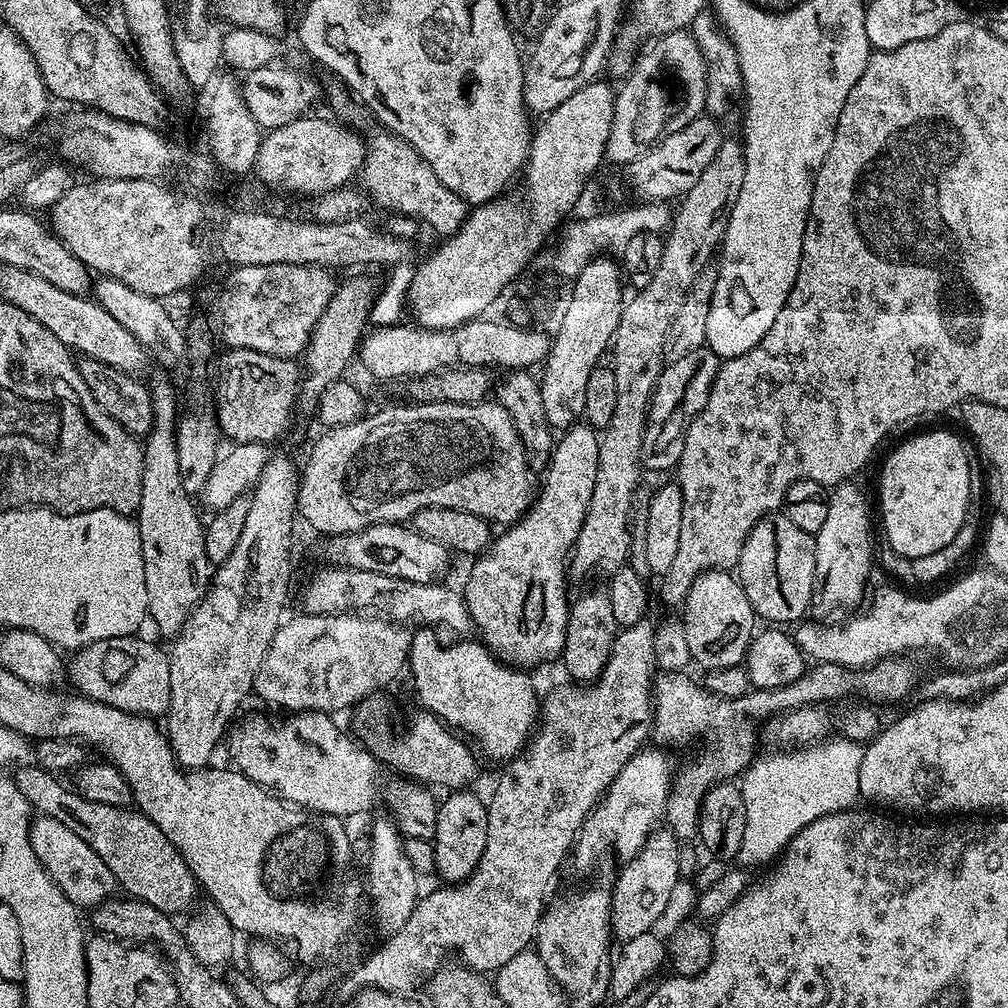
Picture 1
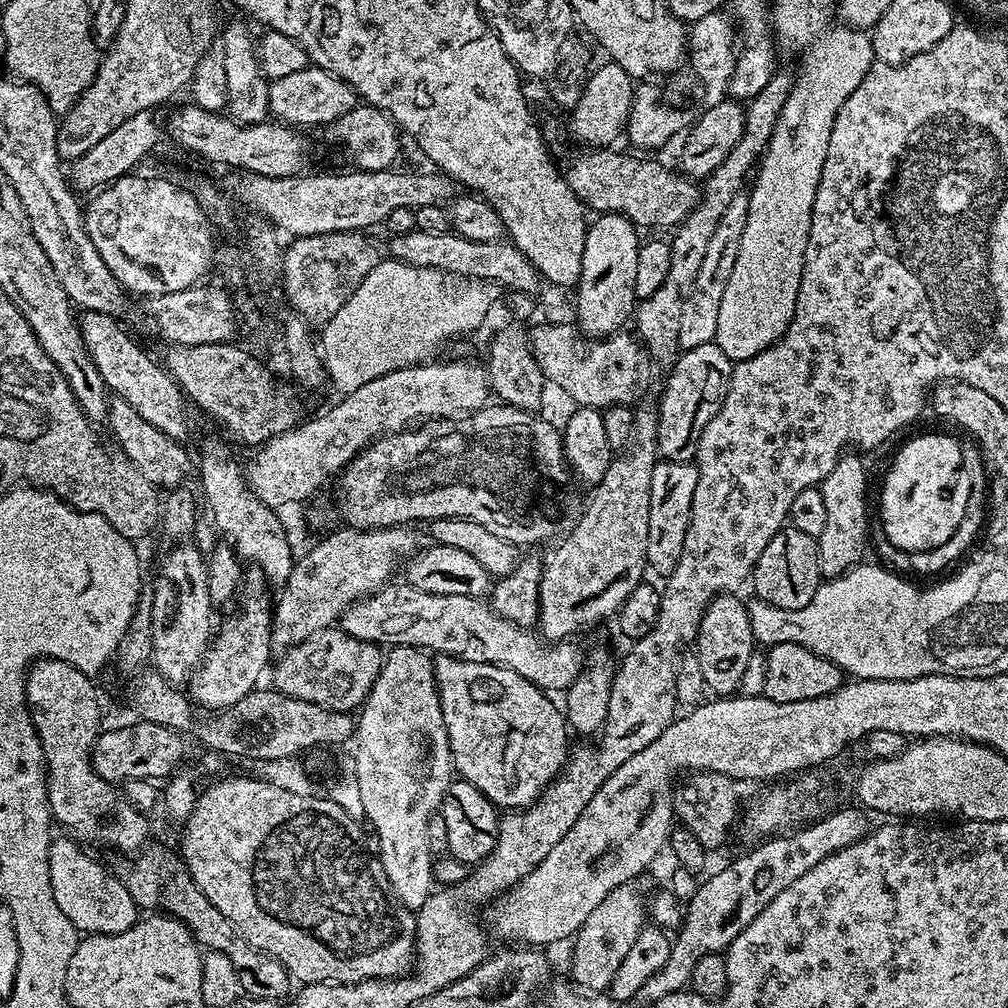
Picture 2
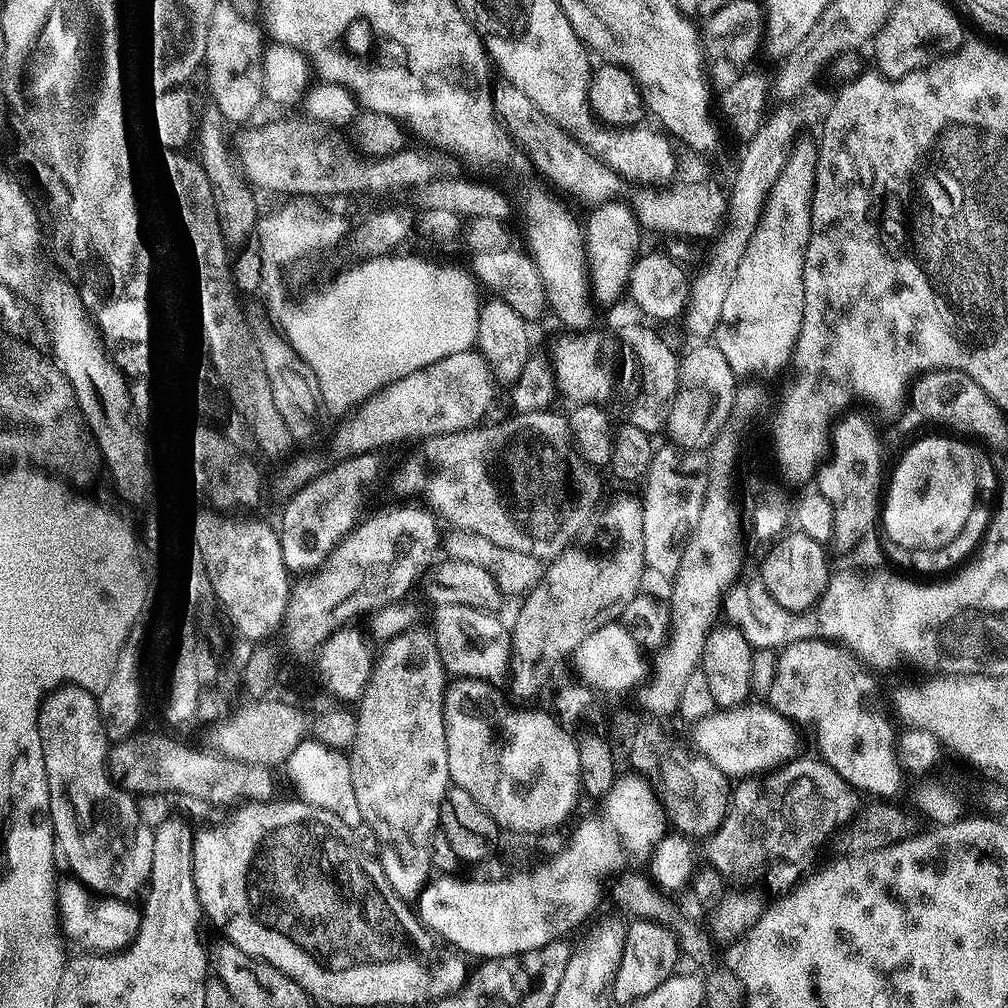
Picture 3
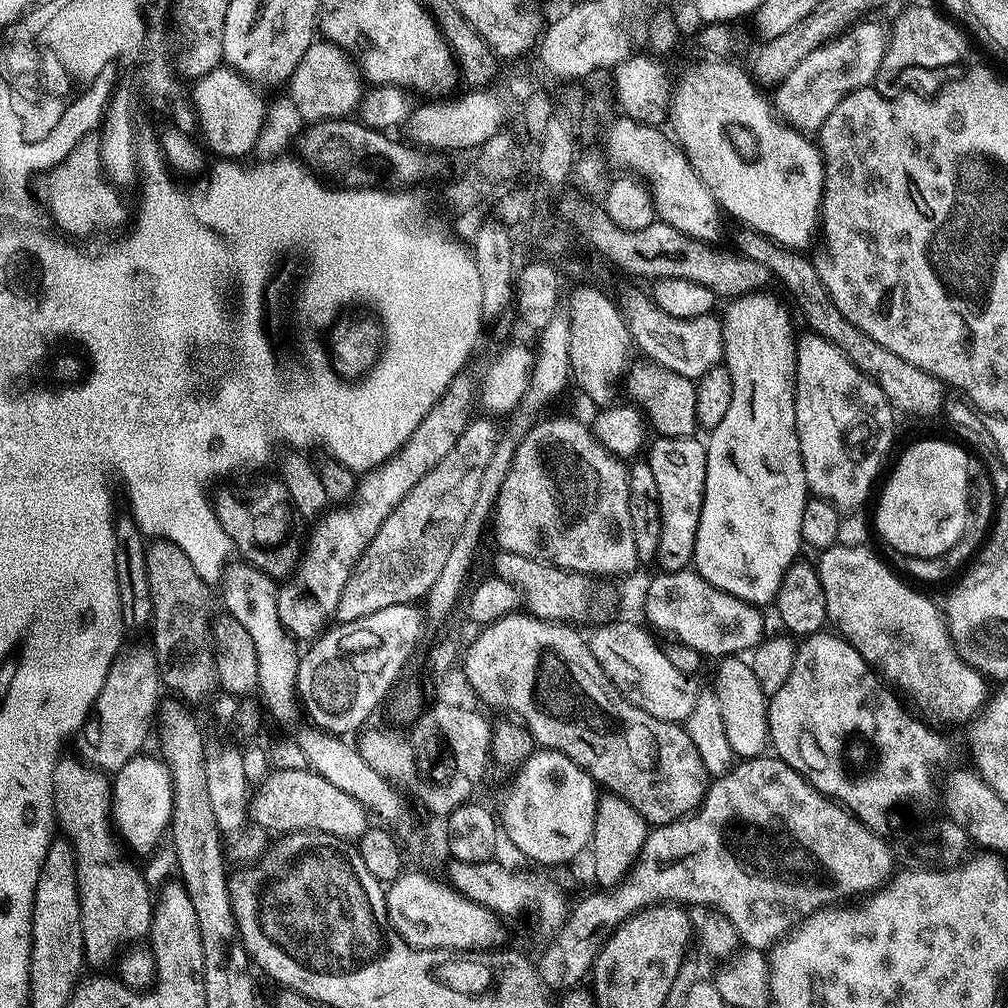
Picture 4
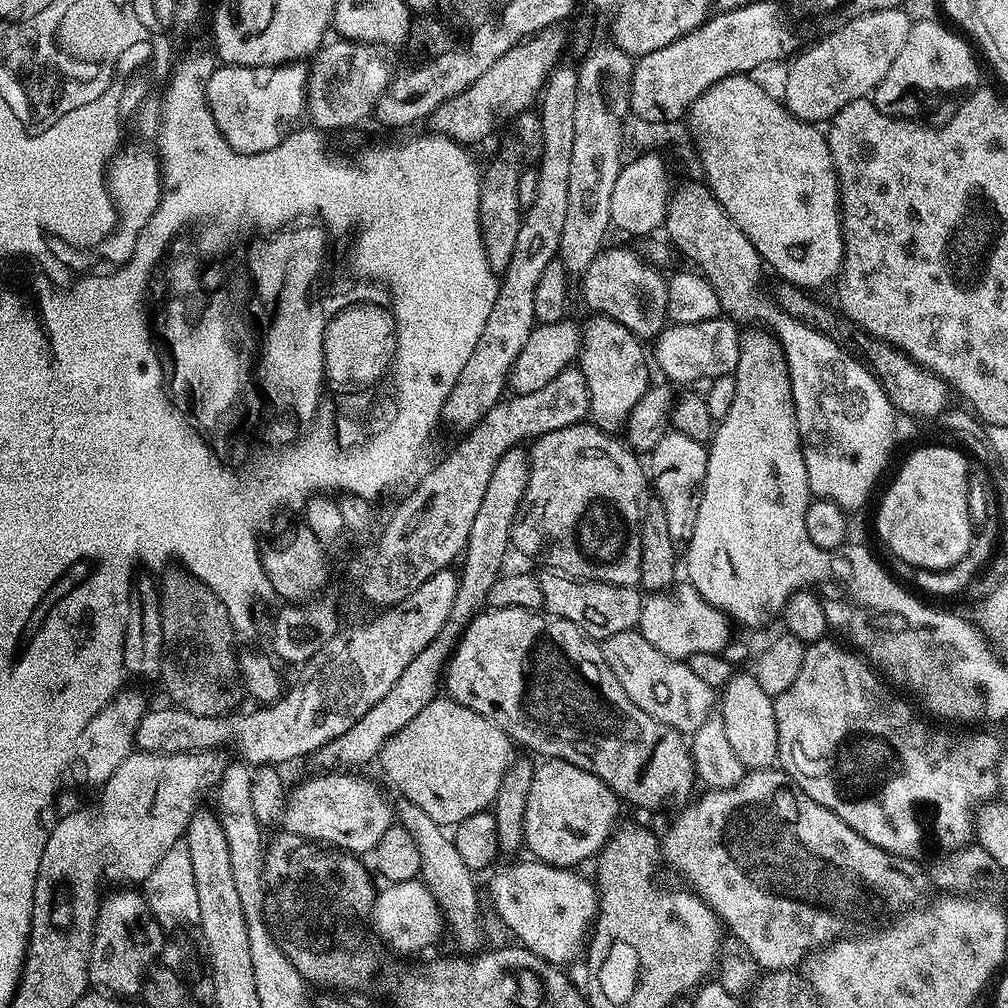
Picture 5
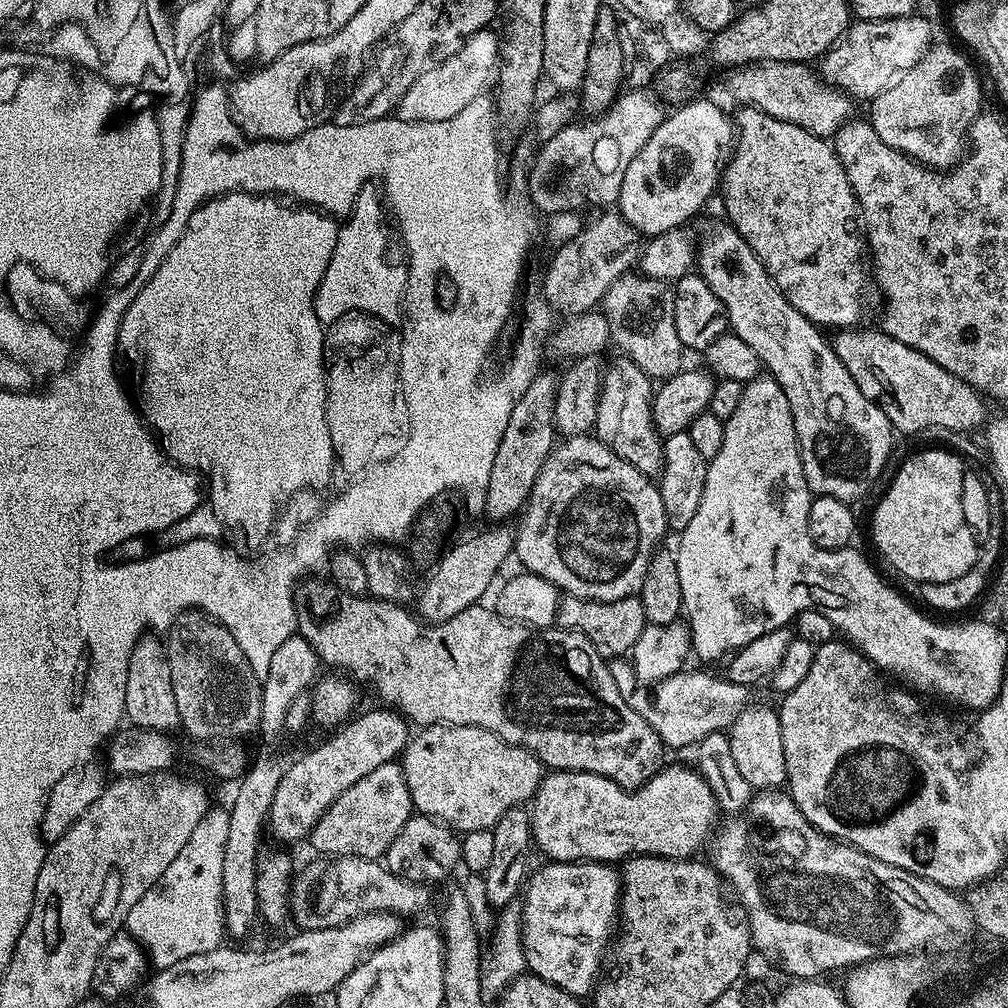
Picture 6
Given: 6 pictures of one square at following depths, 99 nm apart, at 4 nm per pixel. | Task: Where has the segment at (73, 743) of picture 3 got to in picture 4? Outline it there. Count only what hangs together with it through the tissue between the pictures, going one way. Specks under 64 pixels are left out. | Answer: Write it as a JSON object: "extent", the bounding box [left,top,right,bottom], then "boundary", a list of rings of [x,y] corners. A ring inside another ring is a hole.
{"extent":[52,758,154,965],"boundary":[[[67,758],[57,760],[52,779],[52,797],[56,803],[56,823],[59,831],[65,832],[61,833],[76,851],[76,889],[80,895],[84,958],[89,965],[92,965],[104,964],[112,955],[115,957],[120,944],[127,945],[129,942],[143,941],[140,939],[143,936],[145,939],[151,933],[154,892],[144,878],[141,865],[136,865],[124,853],[125,845],[112,819],[112,786],[109,777],[100,768],[91,763],[85,763],[80,760],[67,760]]]}

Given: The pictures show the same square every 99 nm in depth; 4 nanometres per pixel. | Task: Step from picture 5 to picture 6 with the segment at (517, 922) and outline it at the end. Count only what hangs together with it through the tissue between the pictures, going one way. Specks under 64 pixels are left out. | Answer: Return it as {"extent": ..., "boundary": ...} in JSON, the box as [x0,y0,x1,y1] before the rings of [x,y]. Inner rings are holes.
{"extent":[518,859,620,997],"boundary":[[[583,859],[544,862],[544,865],[534,872],[527,877],[522,889],[524,905],[519,905],[518,908],[520,940],[524,944],[527,971],[566,990],[571,996],[587,997],[587,992],[589,991],[589,995],[597,987],[596,975],[600,972],[600,959],[604,956],[608,939],[609,944],[613,939],[614,929],[618,924],[620,878],[617,869],[608,862],[589,862]]]}

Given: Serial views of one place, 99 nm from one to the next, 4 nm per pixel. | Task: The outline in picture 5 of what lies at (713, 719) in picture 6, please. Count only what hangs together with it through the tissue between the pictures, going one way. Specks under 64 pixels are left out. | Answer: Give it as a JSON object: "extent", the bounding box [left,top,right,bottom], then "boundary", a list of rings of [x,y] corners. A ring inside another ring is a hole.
{"extent":[602,630,718,734],"boundary":[[[639,630],[614,634],[609,640],[603,641],[602,647],[604,660],[610,670],[614,670],[614,678],[618,678],[630,702],[634,702],[634,706],[638,706],[658,722],[682,734],[691,734],[713,715],[718,704],[718,696],[714,689],[702,682],[687,663],[671,660],[670,657],[654,650],[654,646],[646,642]]]}

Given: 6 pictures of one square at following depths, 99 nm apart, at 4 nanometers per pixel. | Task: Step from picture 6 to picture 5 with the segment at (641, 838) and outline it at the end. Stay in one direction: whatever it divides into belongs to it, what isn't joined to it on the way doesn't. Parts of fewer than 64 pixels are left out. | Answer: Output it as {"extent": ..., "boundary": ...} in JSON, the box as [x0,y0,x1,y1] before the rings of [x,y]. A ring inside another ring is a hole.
{"extent":[524,760,621,869],"boundary":[[[549,760],[535,765],[530,782],[530,792],[526,798],[526,814],[524,815],[524,843],[527,851],[543,864],[552,864],[556,868],[571,869],[580,866],[583,860],[595,857],[604,849],[604,843],[612,837],[618,821],[621,819],[621,801],[594,774],[574,766],[568,760]]]}

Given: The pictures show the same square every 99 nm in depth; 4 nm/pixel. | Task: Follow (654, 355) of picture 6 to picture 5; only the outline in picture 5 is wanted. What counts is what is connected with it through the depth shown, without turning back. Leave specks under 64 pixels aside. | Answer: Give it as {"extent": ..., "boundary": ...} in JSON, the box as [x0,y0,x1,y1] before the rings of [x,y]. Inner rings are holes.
{"extent":[584,247,668,342],"boundary":[[[605,247],[587,261],[588,269],[584,272],[584,300],[592,307],[593,313],[608,316],[614,322],[618,322],[639,336],[641,341],[648,342],[660,336],[668,319],[668,281],[662,275],[659,276],[657,269],[649,264],[647,259],[635,256],[626,248]]]}

